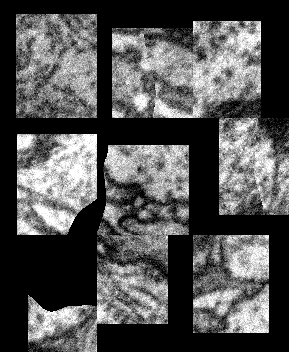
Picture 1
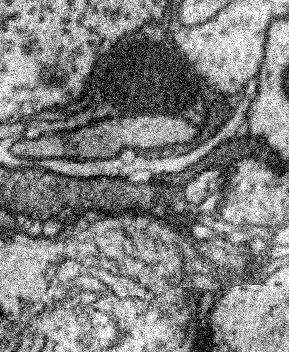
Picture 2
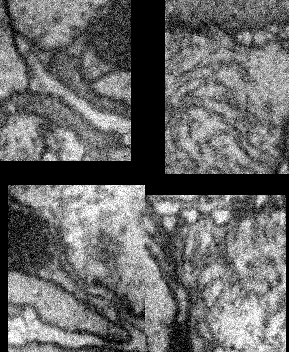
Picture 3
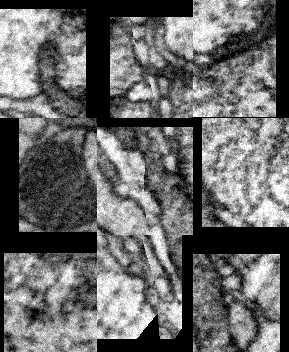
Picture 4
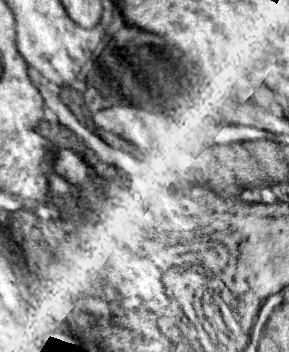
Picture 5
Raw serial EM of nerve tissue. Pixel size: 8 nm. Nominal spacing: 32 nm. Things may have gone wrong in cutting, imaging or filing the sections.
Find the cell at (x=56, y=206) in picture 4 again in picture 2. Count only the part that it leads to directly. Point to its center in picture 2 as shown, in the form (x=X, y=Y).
(x=148, y=73)

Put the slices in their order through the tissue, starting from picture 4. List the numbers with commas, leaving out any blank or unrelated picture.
4, 3, 2, 5, 1

